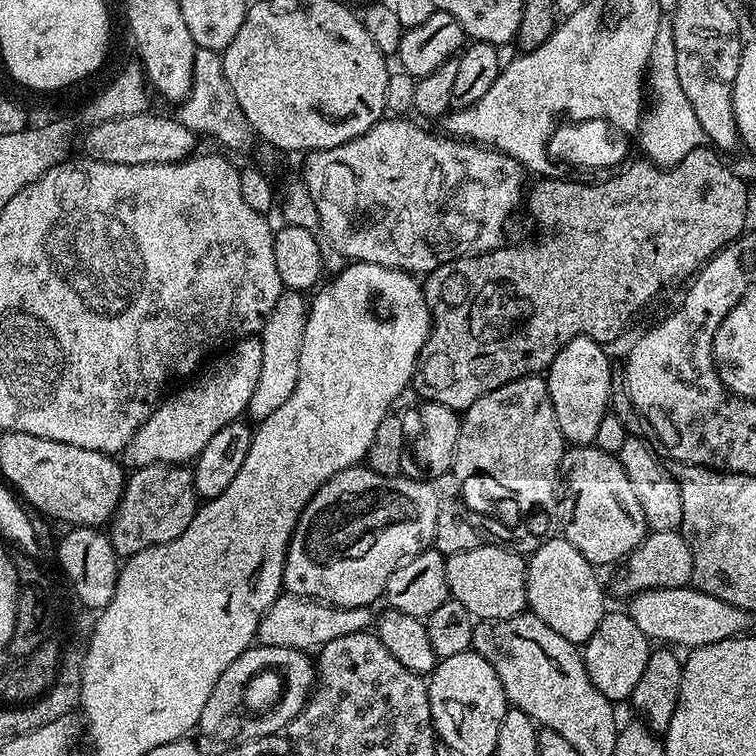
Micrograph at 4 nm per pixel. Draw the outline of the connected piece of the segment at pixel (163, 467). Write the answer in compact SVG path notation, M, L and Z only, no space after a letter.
M151 464L132 468L127 473L124 492L117 502L106 535L112 541L112 549L116 551L117 557L127 558L150 546L162 546L166 542L174 542L174 538L178 538L178 534L182 534L186 526L190 526L190 522L196 516L197 507L198 497L191 467L183 464Z

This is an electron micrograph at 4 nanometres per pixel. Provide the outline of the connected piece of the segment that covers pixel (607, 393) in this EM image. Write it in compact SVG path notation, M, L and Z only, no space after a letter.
M576 336L558 350L554 362L546 370L550 402L554 406L554 418L558 418L558 430L565 441L572 446L588 446L593 443L598 434L598 426L604 415L609 412L608 399L612 396L612 364L608 361L605 345L592 340L589 336Z

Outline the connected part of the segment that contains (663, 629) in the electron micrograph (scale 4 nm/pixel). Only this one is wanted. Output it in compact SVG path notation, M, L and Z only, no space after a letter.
M651 588L638 592L627 601L626 611L638 622L638 630L648 636L649 641L659 642L664 646L681 644L684 650L710 646L714 642L729 640L735 636L743 636L754 624L753 617L738 606L730 606L730 602L722 602L722 598L714 598L697 588Z

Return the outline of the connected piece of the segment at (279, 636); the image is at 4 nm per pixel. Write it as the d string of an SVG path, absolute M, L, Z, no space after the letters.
M282 594L265 610L260 618L260 625L256 631L256 640L266 646L282 646L293 648L299 652L311 653L326 646L326 642L334 642L334 638L346 638L346 634L358 634L369 631L374 624L374 612L371 607L367 608L339 608L333 604L323 604L320 600L309 600L306 596L293 596Z

